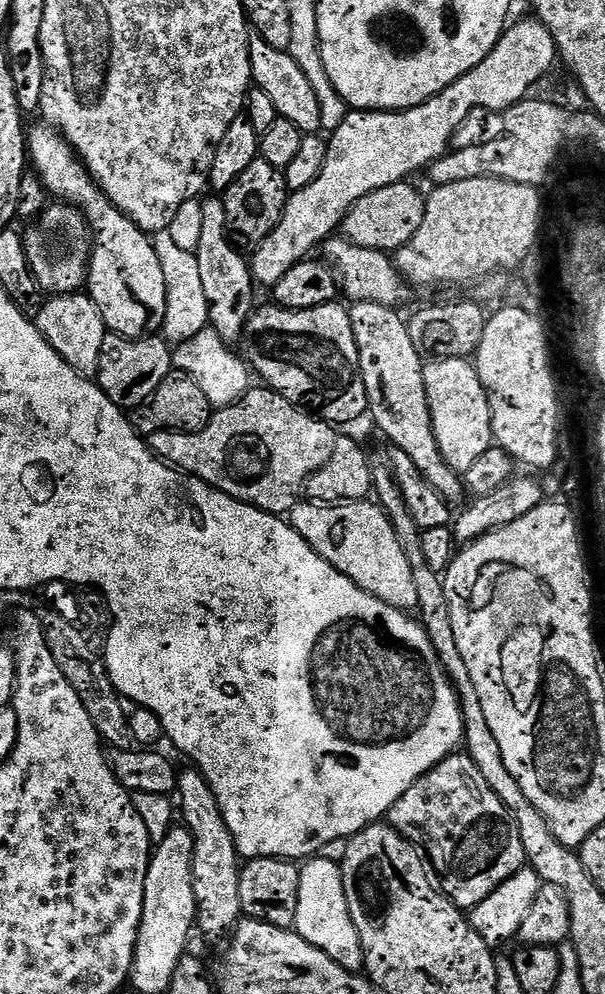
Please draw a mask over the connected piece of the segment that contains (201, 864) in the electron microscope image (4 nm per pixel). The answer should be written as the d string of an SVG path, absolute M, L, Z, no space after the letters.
M195 766L181 771L176 777L175 795L178 800L179 815L184 815L183 827L193 836L193 886L196 899L196 928L208 936L224 936L235 929L242 919L240 899L238 898L238 882L241 865L236 864L238 853L234 846L234 838L222 818L222 810L218 806L218 798L210 786L210 782Z

